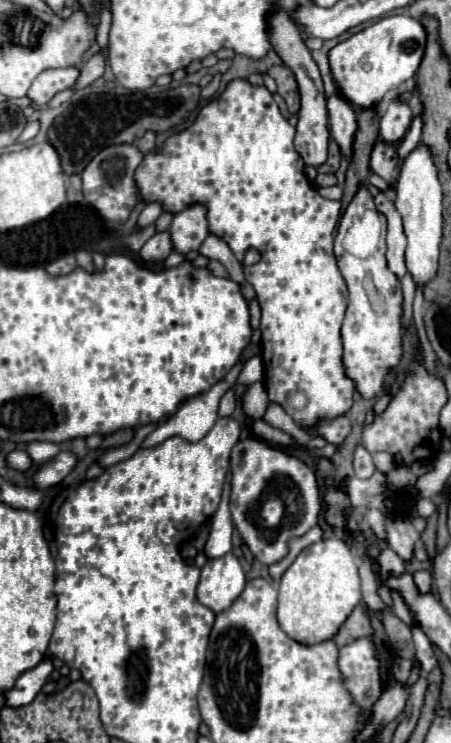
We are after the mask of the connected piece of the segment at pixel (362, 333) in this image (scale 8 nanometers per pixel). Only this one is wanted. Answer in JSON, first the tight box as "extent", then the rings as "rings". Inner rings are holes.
{"extent":[335,185,405,399],"rings":[[[361,185],[359,191],[355,193],[353,201],[347,205],[347,209],[341,217],[341,223],[339,223],[339,233],[335,237],[335,257],[337,257],[341,275],[349,289],[349,307],[347,307],[345,321],[341,327],[343,365],[345,365],[345,375],[355,383],[355,389],[365,399],[373,399],[381,393],[385,373],[391,367],[397,367],[403,357],[403,337],[405,337],[405,327],[401,323],[401,317],[403,317],[401,281],[397,279],[395,273],[391,273],[387,269],[385,243],[381,241],[377,251],[367,259],[359,259],[359,257],[347,253],[341,245],[347,229],[357,219],[357,213],[359,211],[365,213],[369,209],[375,211],[375,205],[373,205],[373,199],[371,199],[367,187]]]}

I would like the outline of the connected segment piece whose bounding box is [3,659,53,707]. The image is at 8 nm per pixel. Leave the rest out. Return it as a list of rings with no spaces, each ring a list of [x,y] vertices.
[[[43,659],[37,667],[25,671],[13,685],[13,689],[3,691],[5,705],[9,707],[23,707],[35,699],[35,695],[41,691],[47,675],[51,673],[53,665],[51,659]]]

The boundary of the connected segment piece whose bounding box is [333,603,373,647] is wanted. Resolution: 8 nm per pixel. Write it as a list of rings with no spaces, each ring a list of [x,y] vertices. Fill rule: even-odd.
[[[359,603],[355,611],[349,615],[349,619],[343,623],[339,633],[333,637],[333,641],[337,643],[337,647],[343,647],[343,645],[353,643],[355,639],[369,637],[369,635],[373,635],[373,625],[371,625],[365,603]]]

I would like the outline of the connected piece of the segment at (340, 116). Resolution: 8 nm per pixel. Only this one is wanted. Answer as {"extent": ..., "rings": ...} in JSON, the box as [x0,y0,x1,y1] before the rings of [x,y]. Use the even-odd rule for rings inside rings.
{"extent":[327,91,357,157],"rings":[[[335,91],[329,101],[327,101],[327,111],[329,111],[329,125],[331,125],[331,135],[339,143],[341,153],[345,157],[353,155],[353,137],[357,131],[357,119],[353,107]]]}

